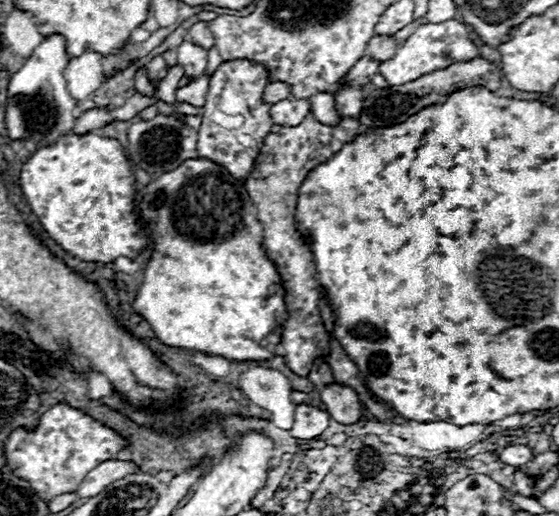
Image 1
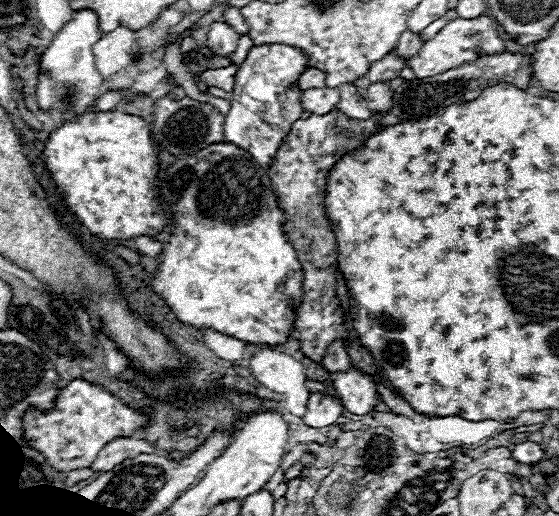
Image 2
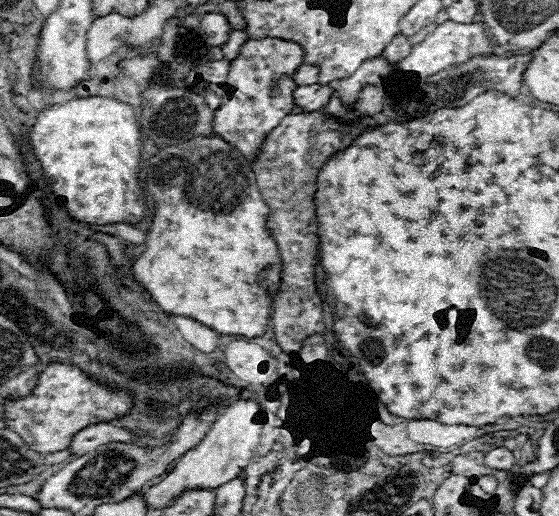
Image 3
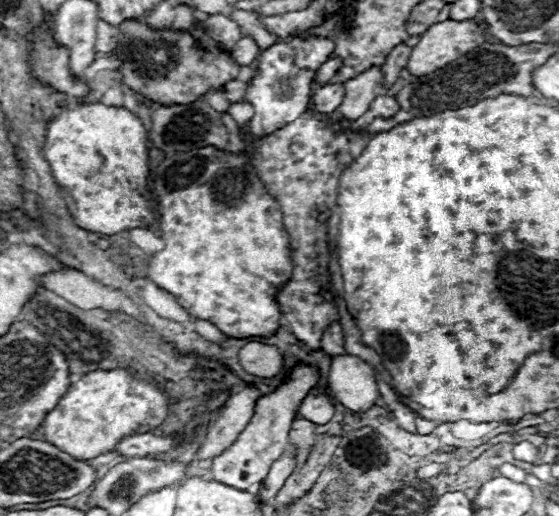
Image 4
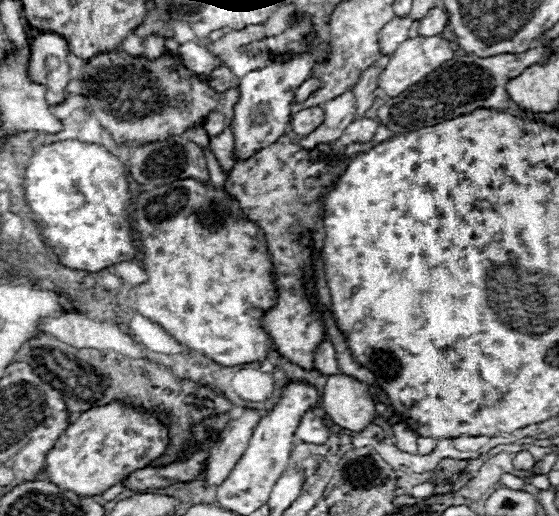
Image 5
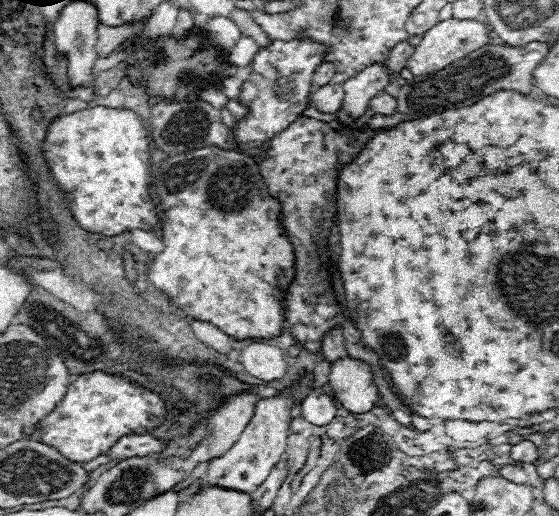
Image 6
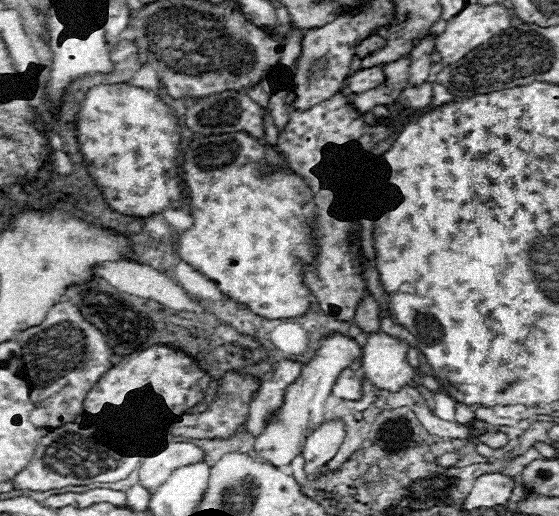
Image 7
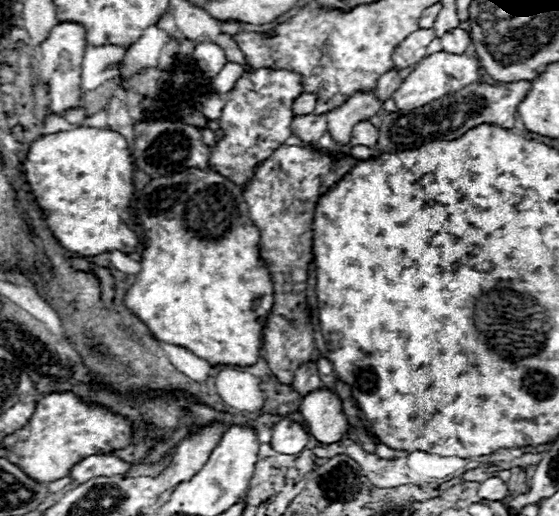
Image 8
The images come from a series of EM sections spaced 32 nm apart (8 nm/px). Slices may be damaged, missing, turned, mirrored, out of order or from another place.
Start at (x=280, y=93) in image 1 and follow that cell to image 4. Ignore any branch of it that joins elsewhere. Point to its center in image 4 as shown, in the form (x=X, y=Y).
(x=327, y=71)

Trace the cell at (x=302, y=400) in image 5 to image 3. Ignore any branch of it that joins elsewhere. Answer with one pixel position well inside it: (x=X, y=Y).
(x=226, y=452)

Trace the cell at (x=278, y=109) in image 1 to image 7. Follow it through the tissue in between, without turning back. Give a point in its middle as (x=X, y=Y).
(x=362, y=81)

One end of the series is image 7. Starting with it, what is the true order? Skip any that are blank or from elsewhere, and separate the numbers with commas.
7, 5, 4, 6, 8, 3, 2, 1

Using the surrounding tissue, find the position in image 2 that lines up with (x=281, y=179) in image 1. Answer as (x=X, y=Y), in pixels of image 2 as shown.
(x=306, y=166)

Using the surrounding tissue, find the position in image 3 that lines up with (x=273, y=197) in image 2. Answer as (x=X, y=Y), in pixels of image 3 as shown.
(x=258, y=192)

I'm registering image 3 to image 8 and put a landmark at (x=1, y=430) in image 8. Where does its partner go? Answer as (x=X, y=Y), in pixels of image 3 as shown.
(x=7, y=398)

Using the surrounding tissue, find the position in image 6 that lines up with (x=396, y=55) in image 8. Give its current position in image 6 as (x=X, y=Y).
(x=409, y=23)

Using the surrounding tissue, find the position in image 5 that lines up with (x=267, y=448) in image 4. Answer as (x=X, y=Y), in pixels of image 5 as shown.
(x=267, y=475)

